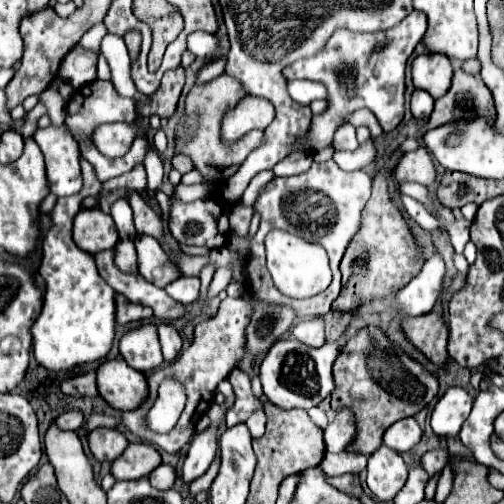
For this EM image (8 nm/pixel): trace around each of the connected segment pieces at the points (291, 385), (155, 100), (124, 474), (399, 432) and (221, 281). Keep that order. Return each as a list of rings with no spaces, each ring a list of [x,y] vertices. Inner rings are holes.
[[[342,334],[332,344],[324,344],[320,348],[304,346],[296,338],[276,342],[268,350],[268,354],[260,366],[260,382],[262,382],[262,390],[264,390],[266,398],[282,410],[292,410],[292,408],[310,410],[310,408],[318,406],[334,390],[332,364],[336,360],[336,356],[342,352],[342,346],[346,344],[346,340],[348,340],[348,334]]]
[[[178,66],[176,70],[168,70],[164,74],[160,88],[154,92],[154,96],[150,96],[150,102],[136,106],[138,116],[146,118],[158,114],[160,118],[170,118],[176,112],[182,88],[184,88],[184,68]]]
[[[144,442],[128,444],[124,454],[112,462],[112,476],[116,480],[138,480],[148,476],[160,464],[160,452]]]
[[[404,418],[394,422],[384,432],[384,444],[396,452],[408,452],[422,438],[422,430],[414,418]]]
[[[220,268],[220,270],[216,272],[216,278],[214,278],[214,280],[210,282],[210,286],[208,286],[208,298],[214,298],[216,294],[220,294],[220,292],[228,286],[230,276],[232,276],[230,268]]]

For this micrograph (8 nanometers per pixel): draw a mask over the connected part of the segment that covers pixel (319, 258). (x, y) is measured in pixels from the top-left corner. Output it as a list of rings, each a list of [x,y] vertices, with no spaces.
[[[274,229],[265,239],[266,266],[272,274],[274,286],[290,298],[308,298],[328,288],[332,274],[328,266],[328,254],[322,246],[314,242],[306,242],[296,234],[288,234],[284,230]]]

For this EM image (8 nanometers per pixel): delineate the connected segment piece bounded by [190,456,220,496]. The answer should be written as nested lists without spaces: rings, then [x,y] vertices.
[[[216,456],[216,458],[212,460],[210,468],[208,468],[200,478],[196,478],[196,480],[190,484],[192,496],[194,496],[196,492],[200,492],[200,490],[208,490],[208,488],[210,488],[210,484],[214,482],[214,478],[216,478],[216,474],[218,474],[218,466],[220,466],[220,462],[218,462],[218,456]]]

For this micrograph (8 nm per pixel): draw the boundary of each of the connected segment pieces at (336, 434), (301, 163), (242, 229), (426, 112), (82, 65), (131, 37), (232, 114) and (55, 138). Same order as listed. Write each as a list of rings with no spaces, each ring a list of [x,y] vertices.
[[[344,408],[344,410],[336,412],[336,418],[324,430],[326,450],[328,452],[344,452],[346,446],[354,440],[354,436],[356,436],[354,414]]]
[[[292,152],[284,160],[280,160],[272,172],[276,176],[296,176],[300,172],[306,172],[312,166],[312,154],[310,152]]]
[[[236,204],[230,214],[230,232],[234,236],[248,236],[250,220],[252,220],[252,208],[246,208],[242,204]]]
[[[414,90],[412,100],[410,100],[410,110],[414,118],[428,120],[432,114],[432,108],[434,108],[434,98],[426,90]]]
[[[76,46],[74,50],[66,54],[58,76],[64,82],[72,84],[74,88],[86,86],[86,82],[94,82],[96,80],[96,54],[92,50],[84,50]]]
[[[128,32],[128,34],[124,36],[124,40],[126,40],[126,46],[128,46],[130,58],[134,60],[134,58],[138,56],[138,50],[140,50],[140,34],[138,34],[138,32],[136,32],[136,34],[134,34],[134,32],[132,32],[132,34]]]
[[[246,96],[240,104],[226,112],[222,122],[222,138],[232,144],[250,130],[266,128],[274,120],[274,106],[266,98]]]
[[[66,124],[40,128],[34,140],[44,152],[50,190],[56,196],[72,196],[82,188],[80,172],[80,146],[72,138]]]

